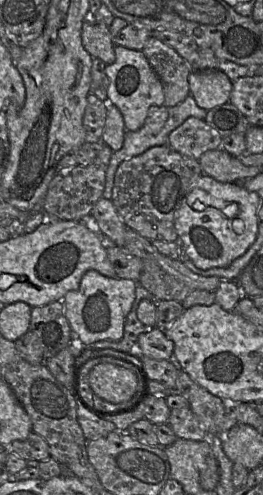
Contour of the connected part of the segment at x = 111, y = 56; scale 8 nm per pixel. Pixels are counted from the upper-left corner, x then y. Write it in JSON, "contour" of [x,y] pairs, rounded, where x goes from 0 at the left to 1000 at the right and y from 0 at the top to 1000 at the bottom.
{"contour":[[[346,32],[312,53],[312,87],[354,117],[376,117],[418,131],[437,125],[437,89],[418,61],[392,48],[365,46]]]}

